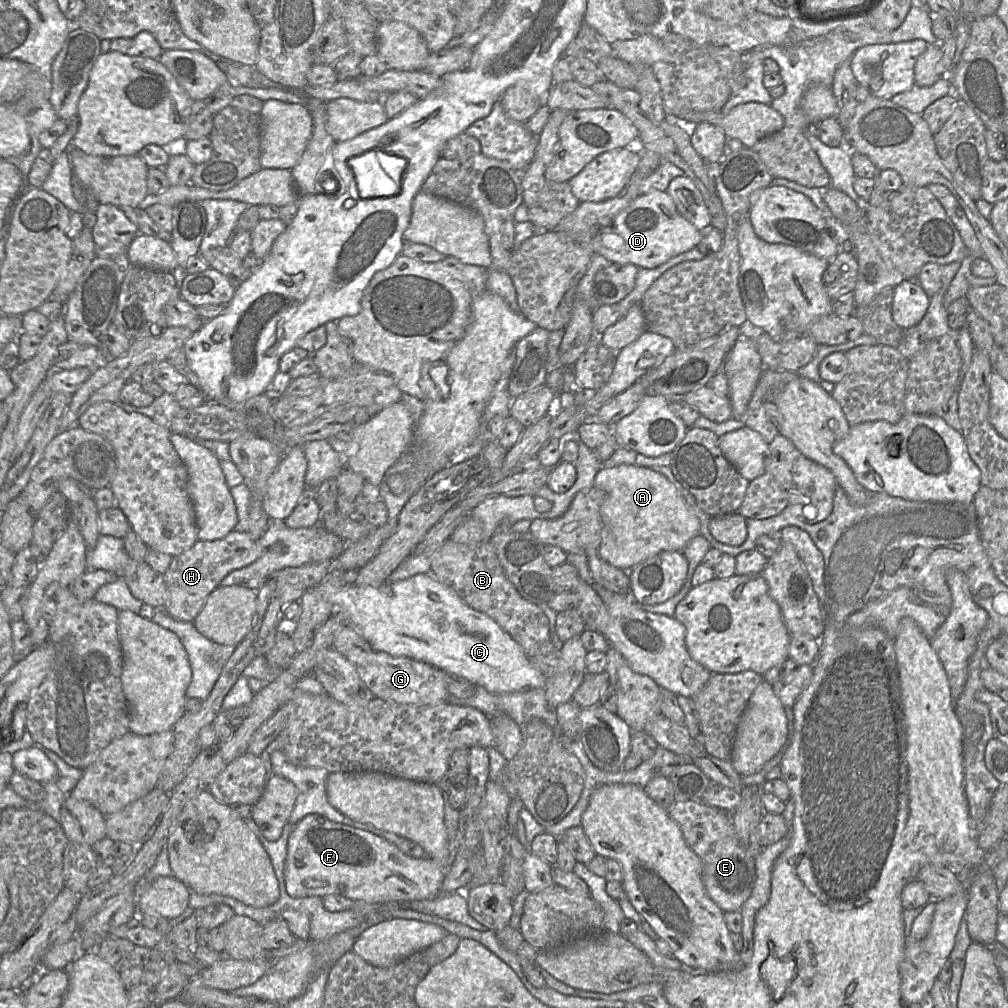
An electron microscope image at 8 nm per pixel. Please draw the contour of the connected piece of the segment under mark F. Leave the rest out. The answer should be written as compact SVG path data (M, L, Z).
M309 814L300 820L288 841L285 863L285 881L293 898L340 895L353 901L371 904L405 905L412 901L432 900L442 894L442 882L448 869L432 859L414 858L401 852L391 842L370 832L333 822L320 814Z

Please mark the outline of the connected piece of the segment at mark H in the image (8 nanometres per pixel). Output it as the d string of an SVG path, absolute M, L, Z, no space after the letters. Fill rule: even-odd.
M231 531L226 537L220 540L214 540L214 541L197 541L194 546L192 546L190 549L186 550L183 552L181 555L173 557L172 562L169 566L169 569L166 571L164 574L164 580L166 582L166 587L167 587L167 602L166 602L166 607L165 609L156 609L156 610L165 610L165 612L173 617L176 620L183 621L183 622L190 622L192 623L194 619L197 617L197 615L200 613L202 610L204 604L206 603L208 597L211 595L213 591L215 591L221 584L222 580L231 572L235 570L239 570L242 568L245 568L252 563L254 563L257 559L259 559L262 555L262 550L261 550L261 542L260 540L256 540L252 538L249 532L238 532L238 531Z

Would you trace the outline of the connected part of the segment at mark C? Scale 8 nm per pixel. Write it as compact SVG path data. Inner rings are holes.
M417 574L401 581L385 581L378 587L356 586L334 596L334 613L342 614L373 649L395 657L408 657L433 665L481 686L491 693L545 688L547 677L531 662L522 646L487 614L470 607L432 574Z

